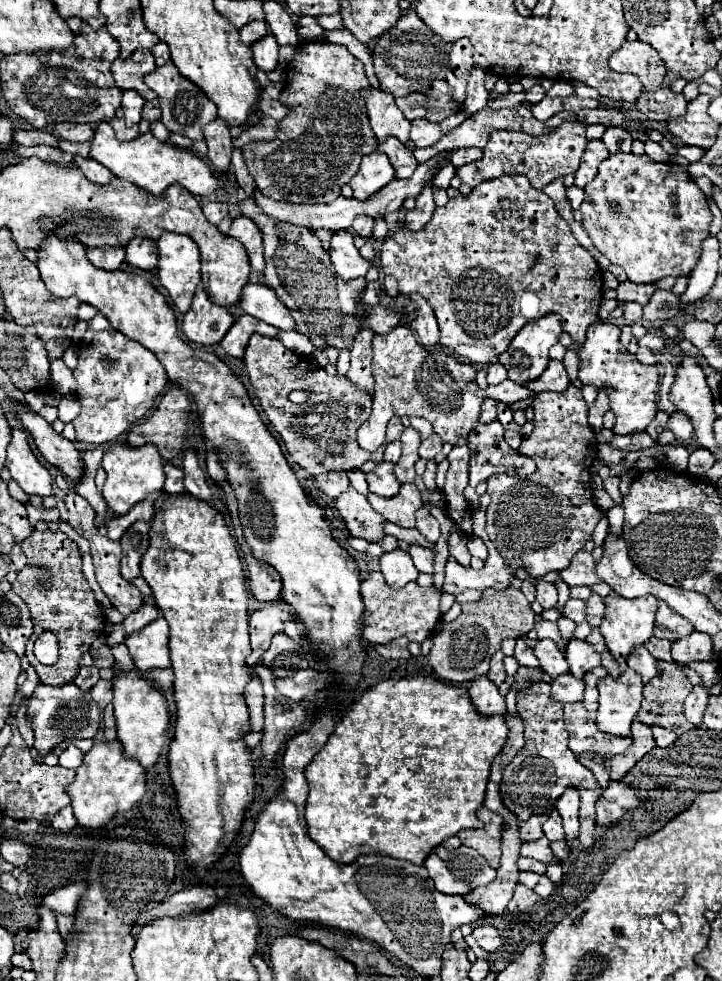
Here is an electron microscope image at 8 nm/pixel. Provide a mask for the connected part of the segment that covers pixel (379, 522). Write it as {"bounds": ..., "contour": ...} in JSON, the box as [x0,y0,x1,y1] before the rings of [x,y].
{"bounds":[333,487,385,543],"contour":[[[353,487],[345,493],[341,493],[333,501],[333,505],[339,509],[351,537],[361,537],[361,539],[367,539],[373,543],[379,543],[385,537],[383,515],[377,513],[369,505],[367,497],[359,495]]]}

